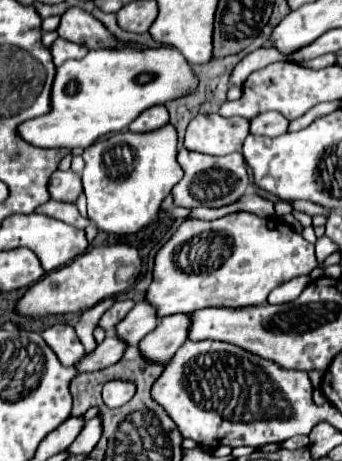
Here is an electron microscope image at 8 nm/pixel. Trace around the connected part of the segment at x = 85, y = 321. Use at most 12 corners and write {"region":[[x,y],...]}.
{"region":[[104,299],[84,311],[76,329],[86,353],[92,353],[96,341],[92,329],[114,299]]}

